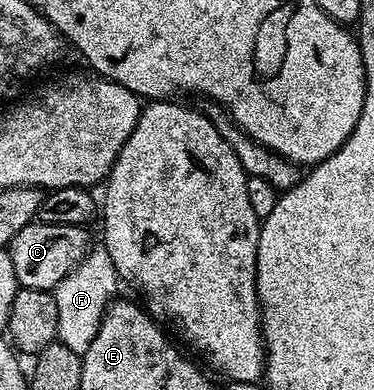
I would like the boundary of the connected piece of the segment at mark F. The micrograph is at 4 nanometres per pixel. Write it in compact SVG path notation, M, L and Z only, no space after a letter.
M104 248L91 249L86 259L64 280L60 280L60 284L52 292L58 316L57 341L72 348L72 352L85 354L88 344L92 344L100 328L107 306L119 293L118 286L120 287L120 279L116 272L116 264L112 264L112 256L108 256Z

